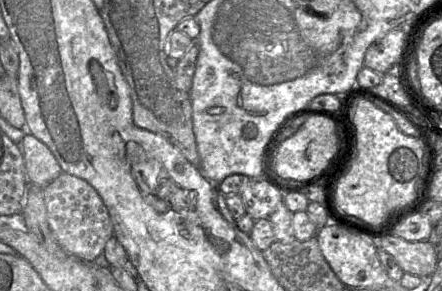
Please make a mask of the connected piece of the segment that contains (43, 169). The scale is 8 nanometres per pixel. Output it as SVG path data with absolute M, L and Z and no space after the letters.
M25 134L21 143L29 184L44 188L62 173L50 149L32 134Z

